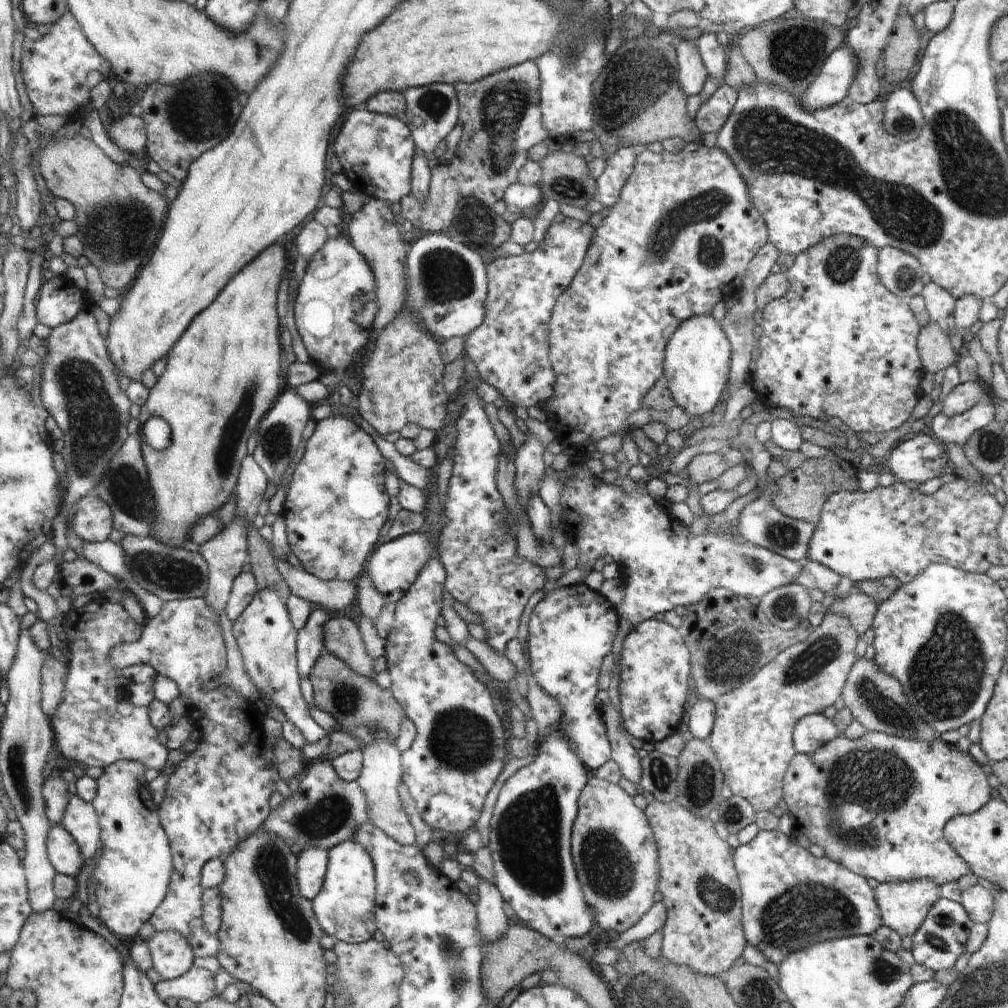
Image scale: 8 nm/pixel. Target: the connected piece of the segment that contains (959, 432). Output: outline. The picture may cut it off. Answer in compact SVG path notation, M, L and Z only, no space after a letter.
M984 396L968 411L957 415L945 415L940 412L928 423L932 434L946 445L964 445L974 432L986 427L994 419L996 398Z

